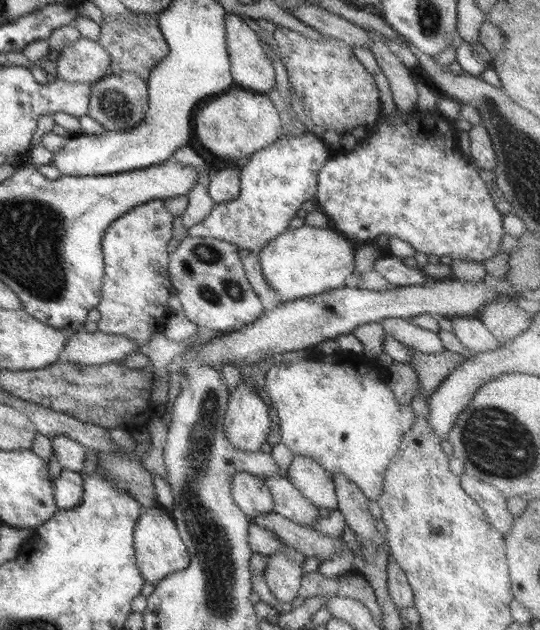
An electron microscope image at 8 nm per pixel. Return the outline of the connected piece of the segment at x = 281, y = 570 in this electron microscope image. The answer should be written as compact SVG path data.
M292 547L270 555L263 575L269 590L279 602L291 603L299 596L299 589L305 575L305 558L305 555Z

